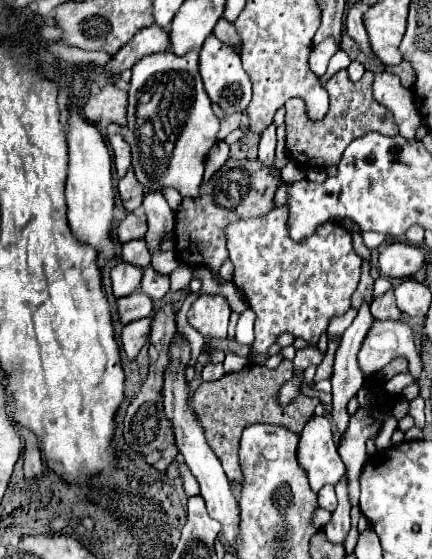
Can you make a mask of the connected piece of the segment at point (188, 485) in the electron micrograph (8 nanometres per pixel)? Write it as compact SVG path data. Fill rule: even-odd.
M186 464L180 466L180 472L182 472L182 482L184 482L184 492L186 492L188 496L196 496L196 494L200 494L198 482L194 480L194 476L192 476L192 472L186 468Z

